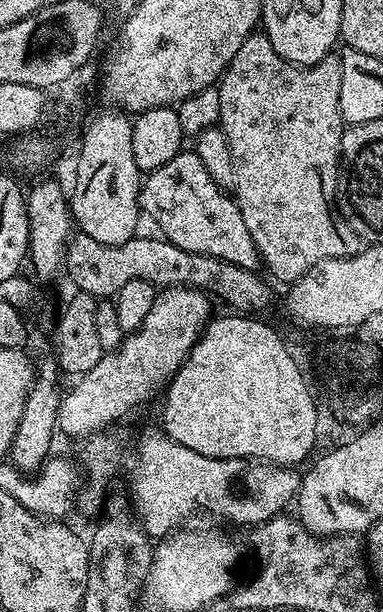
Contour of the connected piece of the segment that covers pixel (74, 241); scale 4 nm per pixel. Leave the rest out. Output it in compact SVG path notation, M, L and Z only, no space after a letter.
M76 232L67 243L65 273L71 276L78 292L88 293L96 299L114 298L121 287L125 287L125 283L130 283L133 279L145 279L156 287L202 289L216 298L219 296L225 304L235 308L232 310L243 315L258 314L258 309L263 309L270 303L271 289L258 277L258 272L242 269L216 257L178 249L170 241L155 237L136 235L120 245L106 245L97 243L97 239L89 235Z

